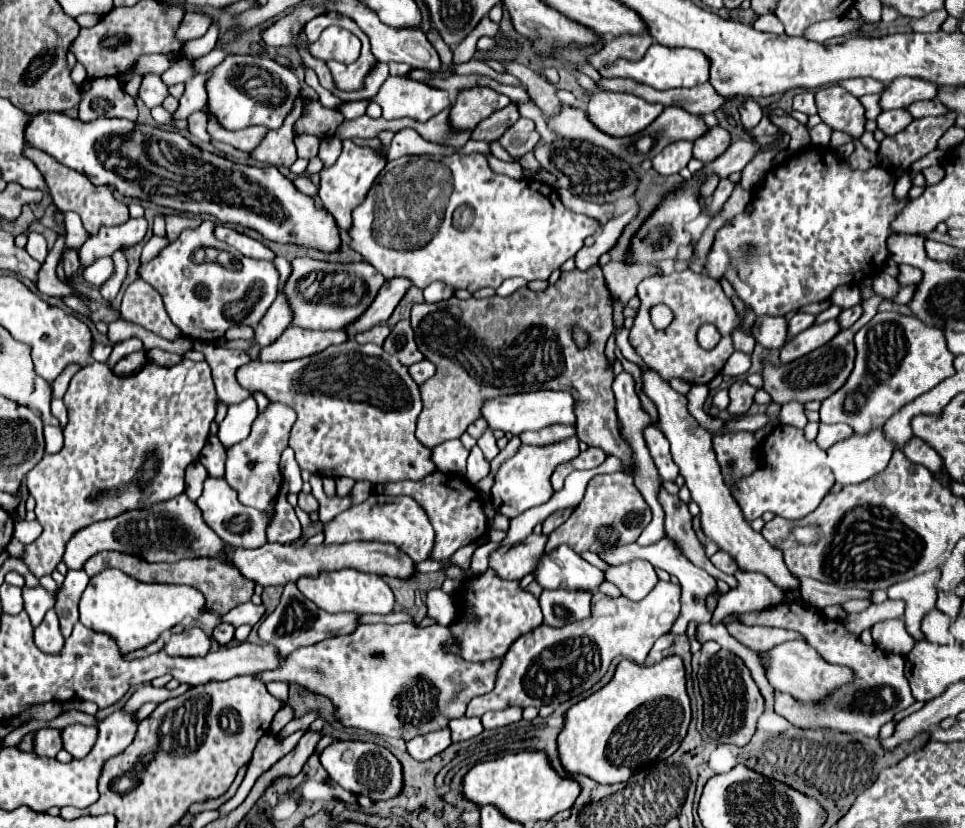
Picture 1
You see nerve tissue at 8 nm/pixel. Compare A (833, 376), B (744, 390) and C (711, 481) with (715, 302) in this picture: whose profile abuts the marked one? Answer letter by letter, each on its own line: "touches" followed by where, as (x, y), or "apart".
A: apart
B: apart
C: touches (657, 373)

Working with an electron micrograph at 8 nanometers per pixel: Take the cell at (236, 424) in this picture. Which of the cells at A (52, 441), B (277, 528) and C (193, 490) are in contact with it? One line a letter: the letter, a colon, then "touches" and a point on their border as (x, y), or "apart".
A: apart
B: apart
C: apart

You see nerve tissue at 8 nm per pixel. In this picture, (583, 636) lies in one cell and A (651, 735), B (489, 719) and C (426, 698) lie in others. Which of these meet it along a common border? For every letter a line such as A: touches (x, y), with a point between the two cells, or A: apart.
A: touches (633, 661)
B: touches (503, 708)
C: touches (490, 691)

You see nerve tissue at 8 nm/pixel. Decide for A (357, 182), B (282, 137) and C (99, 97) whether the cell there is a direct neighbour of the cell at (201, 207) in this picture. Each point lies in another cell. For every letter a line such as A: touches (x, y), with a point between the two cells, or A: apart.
A: touches (326, 251)
B: touches (271, 164)
C: touches (106, 117)

